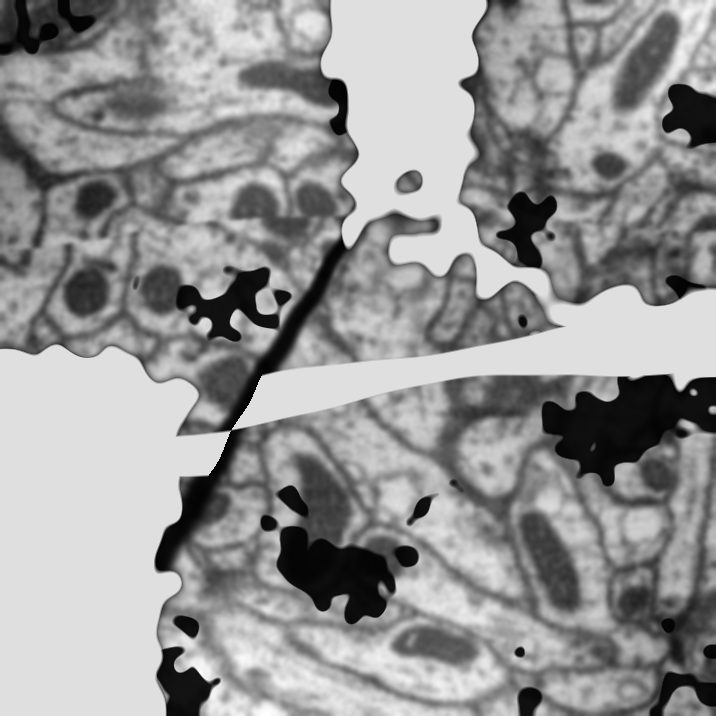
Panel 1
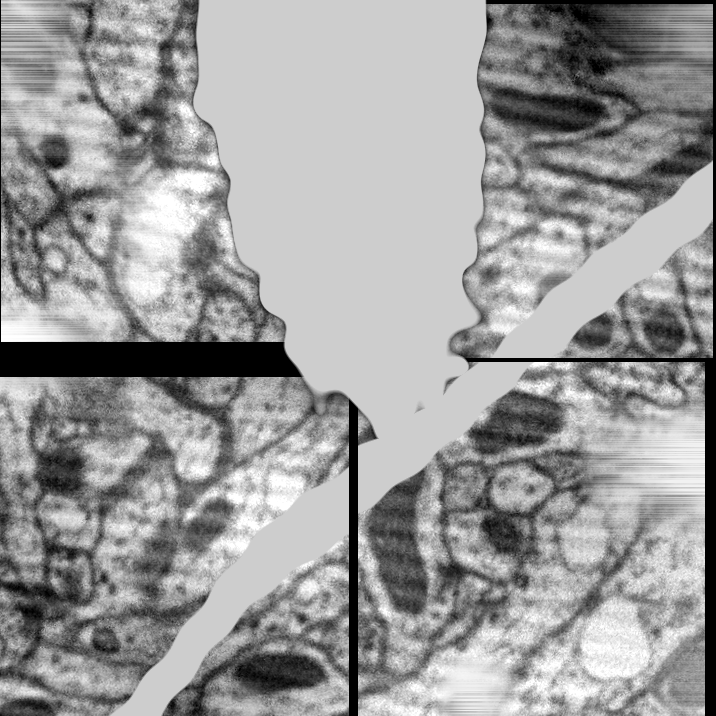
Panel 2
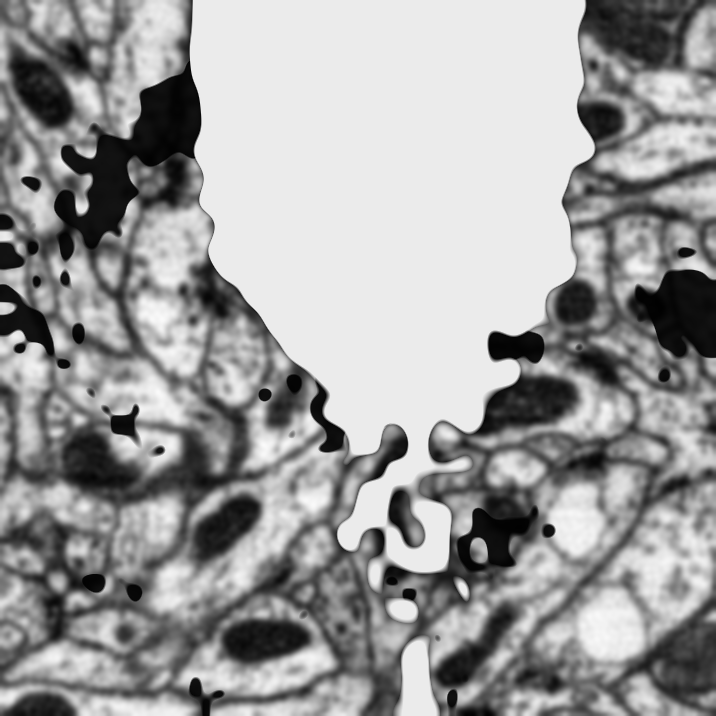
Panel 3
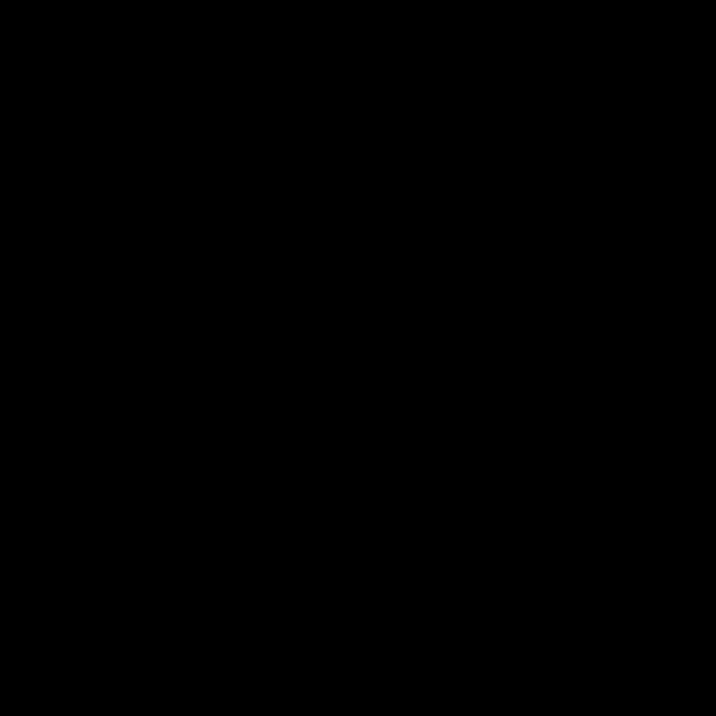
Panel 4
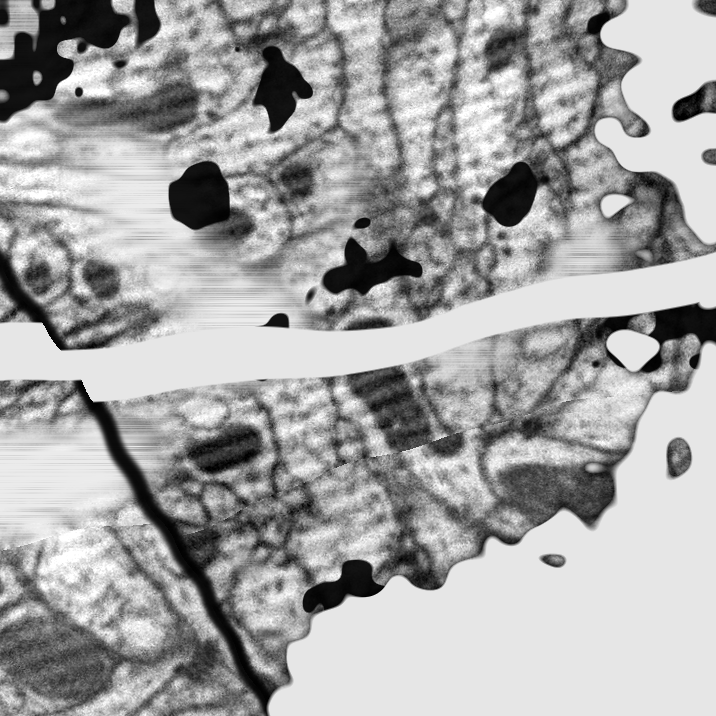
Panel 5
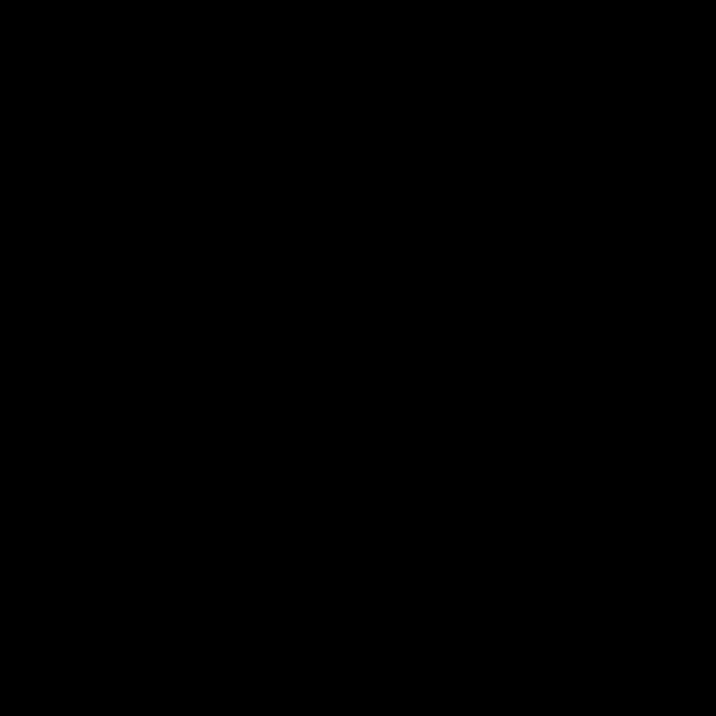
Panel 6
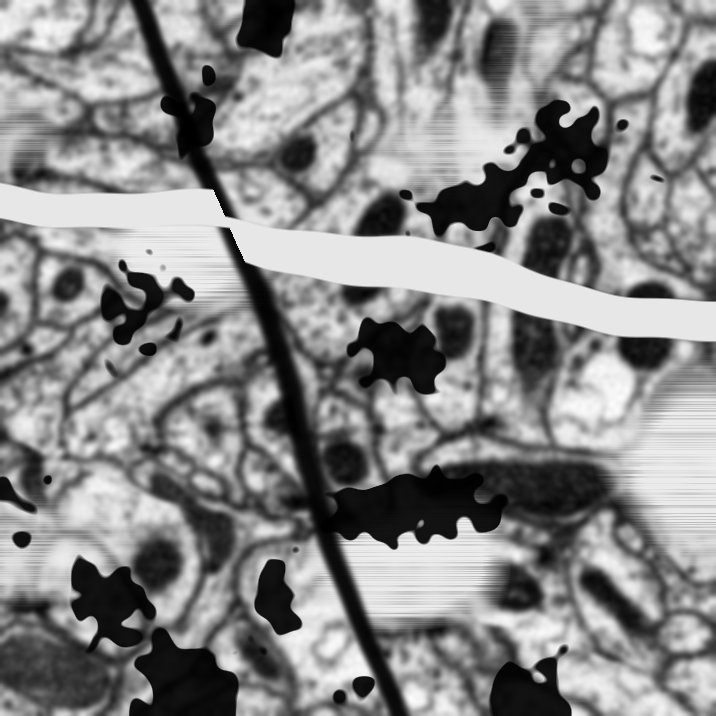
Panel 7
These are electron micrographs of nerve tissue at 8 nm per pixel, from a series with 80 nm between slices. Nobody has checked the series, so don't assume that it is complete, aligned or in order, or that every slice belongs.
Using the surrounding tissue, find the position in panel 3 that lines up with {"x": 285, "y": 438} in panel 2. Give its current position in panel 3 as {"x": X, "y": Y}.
{"x": 315, "y": 440}

